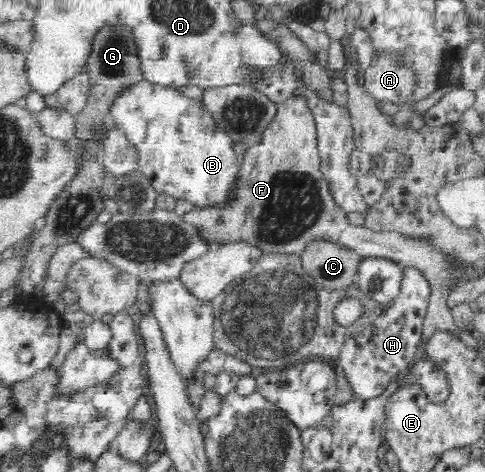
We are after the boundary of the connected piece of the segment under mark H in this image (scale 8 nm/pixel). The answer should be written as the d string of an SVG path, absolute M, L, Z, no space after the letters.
M404 268L400 294L389 304L375 326L366 328L358 340L348 340L343 347L338 367L353 391L354 398L366 400L379 396L392 381L398 381L410 372L410 366L419 358L417 342L428 306L429 288L419 272Z

